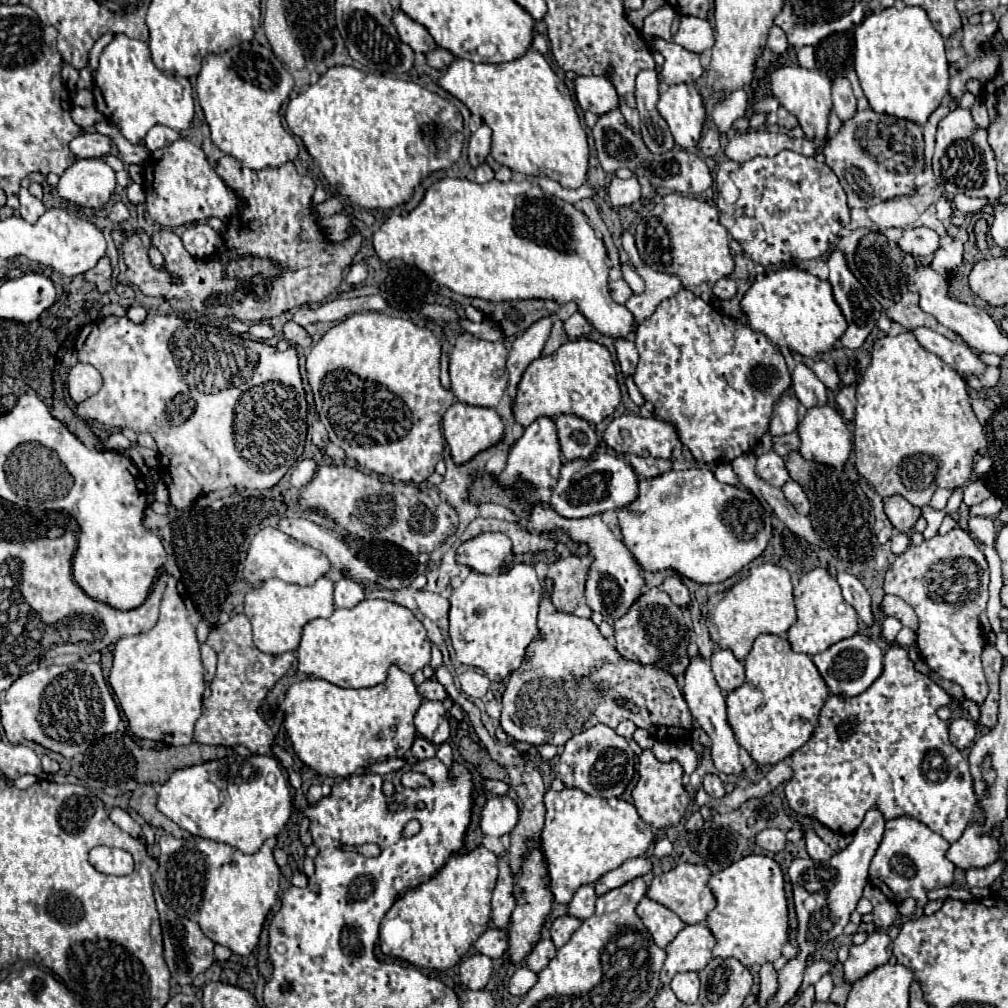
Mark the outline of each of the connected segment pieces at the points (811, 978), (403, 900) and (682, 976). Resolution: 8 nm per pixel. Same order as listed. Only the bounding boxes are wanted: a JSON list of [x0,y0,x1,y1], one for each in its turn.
[[796,959,836,997],[379,845,498,967],[670,973,700,1003]]

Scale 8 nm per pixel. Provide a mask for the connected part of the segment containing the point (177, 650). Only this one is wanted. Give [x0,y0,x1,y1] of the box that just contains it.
[108,579,204,745]

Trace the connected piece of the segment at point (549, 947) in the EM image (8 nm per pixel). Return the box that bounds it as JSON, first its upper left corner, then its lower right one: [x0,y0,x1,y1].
[526,939,556,973]

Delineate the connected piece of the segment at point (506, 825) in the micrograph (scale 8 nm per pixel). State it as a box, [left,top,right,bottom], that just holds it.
[480,797,518,837]

